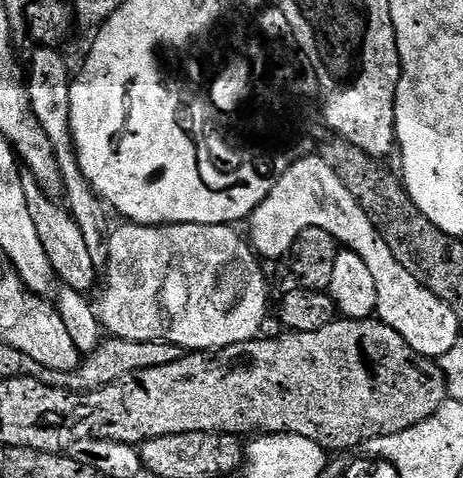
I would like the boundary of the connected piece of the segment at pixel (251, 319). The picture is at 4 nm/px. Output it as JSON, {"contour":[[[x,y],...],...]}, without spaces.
{"contour":[[[127,222],[122,226],[112,231],[109,262],[101,280],[103,297],[99,304],[97,300],[99,322],[112,337],[133,342],[163,341],[184,350],[193,345],[194,351],[206,352],[254,340],[262,333],[259,331],[267,320],[267,280],[250,243],[244,237],[242,240],[232,225],[148,226]]]}

